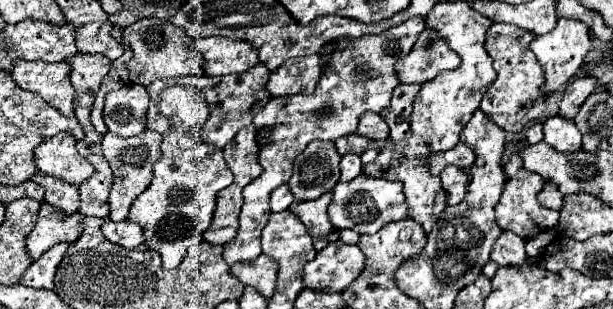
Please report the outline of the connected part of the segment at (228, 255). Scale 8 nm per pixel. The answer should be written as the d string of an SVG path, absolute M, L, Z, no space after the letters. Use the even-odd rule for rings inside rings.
M411 18L399 26L393 26L381 34L367 34L361 38L341 38L337 40L337 48L329 56L323 74L317 82L313 94L303 96L281 96L271 98L263 110L259 110L253 118L257 134L267 130L269 142L259 144L259 166L263 168L261 176L257 176L251 184L243 188L243 208L239 216L239 232L235 240L227 242L223 248L223 260L227 264L237 262L253 262L261 256L261 230L269 220L269 194L279 186L287 184L291 178L293 160L305 150L311 140L331 140L355 134L357 120L363 112L381 112L387 108L395 86L399 84L399 76L395 72L395 62L399 54L409 54L415 44L419 32L425 28L425 18Z

